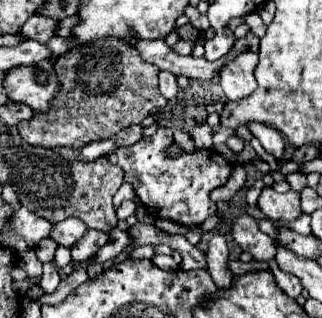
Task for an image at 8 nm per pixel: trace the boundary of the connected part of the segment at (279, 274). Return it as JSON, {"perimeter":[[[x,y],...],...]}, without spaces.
{"perimeter":[[[275,260],[269,262],[269,270],[271,270],[271,274],[275,276],[277,286],[279,286],[285,294],[289,294],[291,298],[297,298],[297,296],[301,294],[303,286],[301,286],[301,280],[299,280],[297,276],[293,276],[293,274],[285,274],[283,270],[279,270],[279,266],[277,266]]]}

